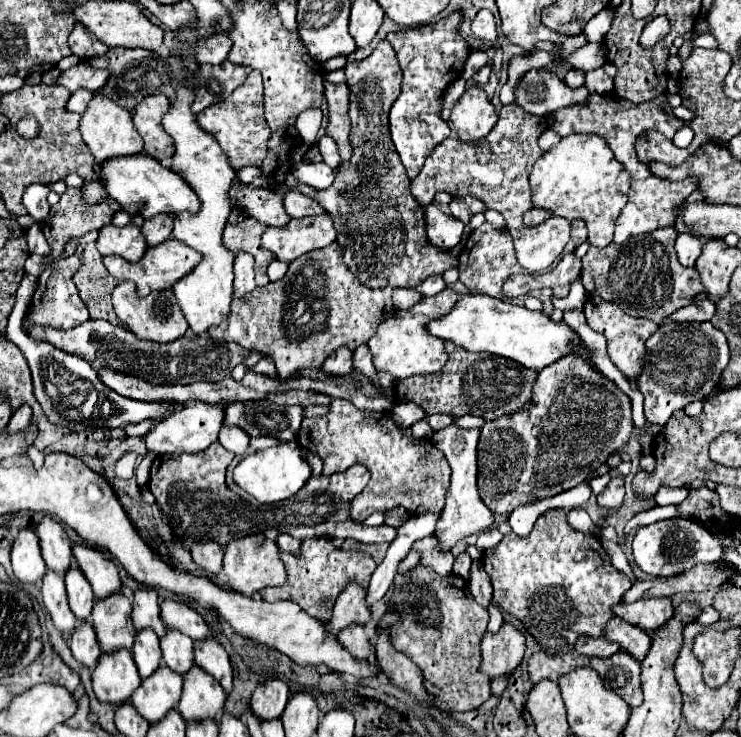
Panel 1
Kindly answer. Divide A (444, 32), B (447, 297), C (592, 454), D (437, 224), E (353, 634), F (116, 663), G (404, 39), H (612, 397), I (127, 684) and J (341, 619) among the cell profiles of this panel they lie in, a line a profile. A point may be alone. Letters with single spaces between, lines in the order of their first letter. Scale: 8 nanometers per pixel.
A G
B
C H
D
E
F I
J

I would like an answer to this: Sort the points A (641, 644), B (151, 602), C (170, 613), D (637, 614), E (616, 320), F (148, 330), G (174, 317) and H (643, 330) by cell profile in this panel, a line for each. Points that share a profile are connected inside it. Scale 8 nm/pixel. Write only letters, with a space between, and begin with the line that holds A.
A
B
C
D
E H
F G

